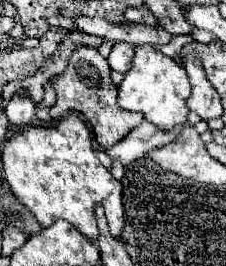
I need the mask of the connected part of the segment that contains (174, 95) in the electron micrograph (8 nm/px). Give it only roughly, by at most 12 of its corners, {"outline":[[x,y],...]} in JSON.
{"outline":[[153,44],[135,48],[119,106],[157,128],[187,122],[191,84]]}

